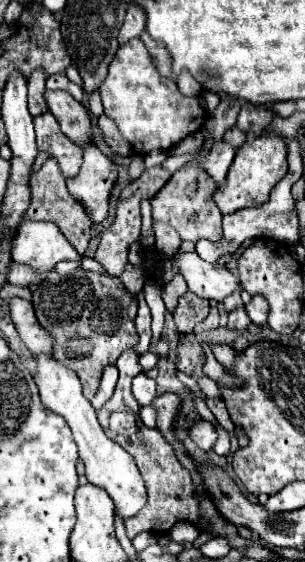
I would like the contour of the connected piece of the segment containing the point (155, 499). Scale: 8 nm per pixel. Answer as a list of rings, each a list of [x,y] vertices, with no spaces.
[[[128,348],[120,354],[116,360],[120,380],[116,384],[116,390],[112,398],[98,410],[98,422],[102,424],[108,438],[112,438],[116,444],[120,444],[126,452],[132,454],[136,460],[136,466],[144,478],[146,490],[148,490],[148,502],[146,510],[140,510],[136,516],[126,520],[126,534],[132,540],[140,532],[152,532],[152,534],[168,534],[172,526],[180,520],[184,522],[196,522],[198,520],[198,502],[192,496],[192,478],[188,470],[178,462],[172,446],[166,442],[166,438],[160,434],[158,428],[148,428],[140,420],[140,406],[132,396],[132,380],[142,368],[139,364],[140,354],[134,348]]]

